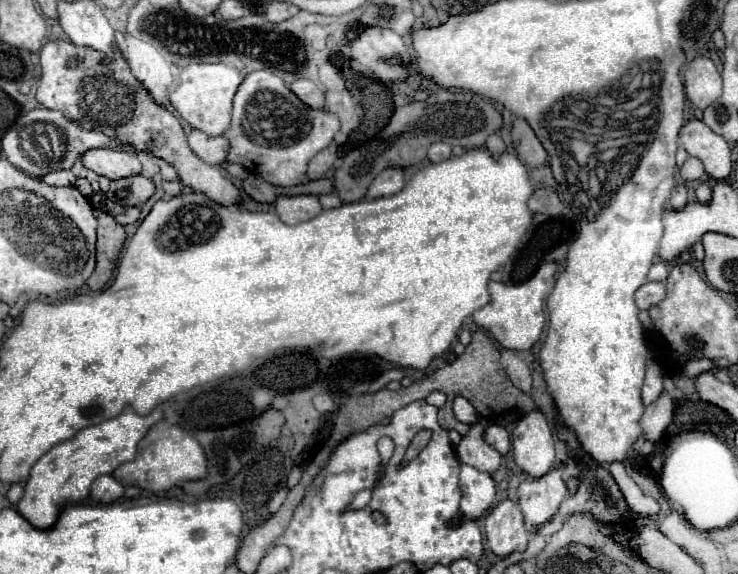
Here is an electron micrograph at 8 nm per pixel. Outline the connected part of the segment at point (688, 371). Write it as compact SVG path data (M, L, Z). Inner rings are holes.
M690 359L682 371L686 377L696 377L700 371L712 371L712 369L716 369L716 365L710 359Z

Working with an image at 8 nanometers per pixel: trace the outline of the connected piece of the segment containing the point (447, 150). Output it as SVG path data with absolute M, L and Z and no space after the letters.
M434 143L434 145L430 145L430 149L428 149L428 159L430 159L432 163L440 163L440 161L448 159L450 155L452 155L452 147L450 147L448 143Z

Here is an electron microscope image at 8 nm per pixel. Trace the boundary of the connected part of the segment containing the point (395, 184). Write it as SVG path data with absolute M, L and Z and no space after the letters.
M388 167L368 187L368 197L390 197L404 187L404 171L400 167Z

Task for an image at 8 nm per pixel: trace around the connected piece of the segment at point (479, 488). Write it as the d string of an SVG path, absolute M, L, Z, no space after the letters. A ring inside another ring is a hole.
M462 465L460 487L462 487L460 511L468 519L476 519L484 515L496 497L492 475L486 471L478 471L476 467L470 465Z

